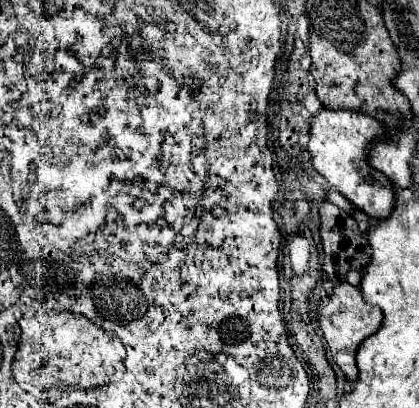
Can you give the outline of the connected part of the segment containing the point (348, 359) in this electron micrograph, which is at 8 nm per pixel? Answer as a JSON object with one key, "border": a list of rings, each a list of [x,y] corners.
{"border":[[[342,282],[340,286],[334,288],[334,294],[328,302],[322,302],[318,308],[320,314],[320,330],[324,334],[324,340],[332,352],[334,362],[340,366],[340,370],[346,374],[346,378],[350,382],[354,382],[358,378],[358,366],[356,366],[356,352],[358,346],[372,336],[384,320],[384,314],[378,306],[372,306],[364,300],[360,288],[350,286],[348,282]]]}

